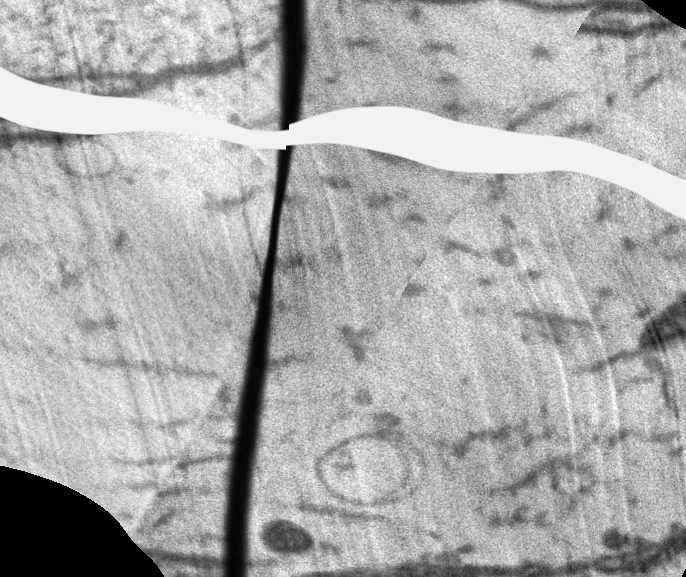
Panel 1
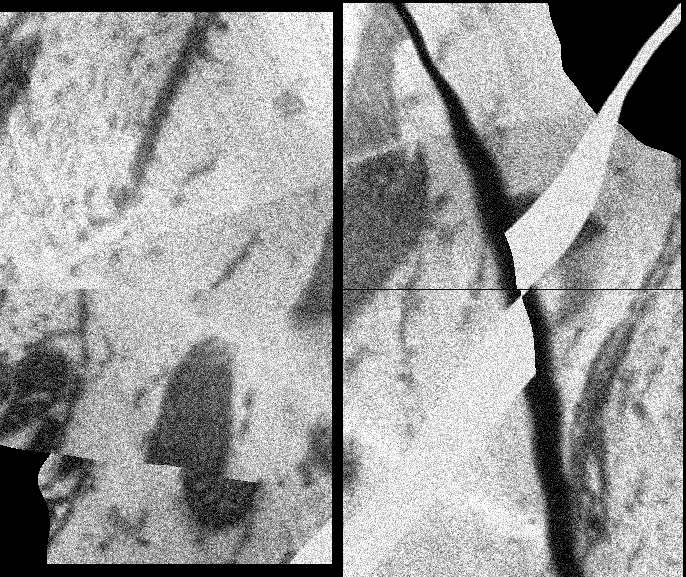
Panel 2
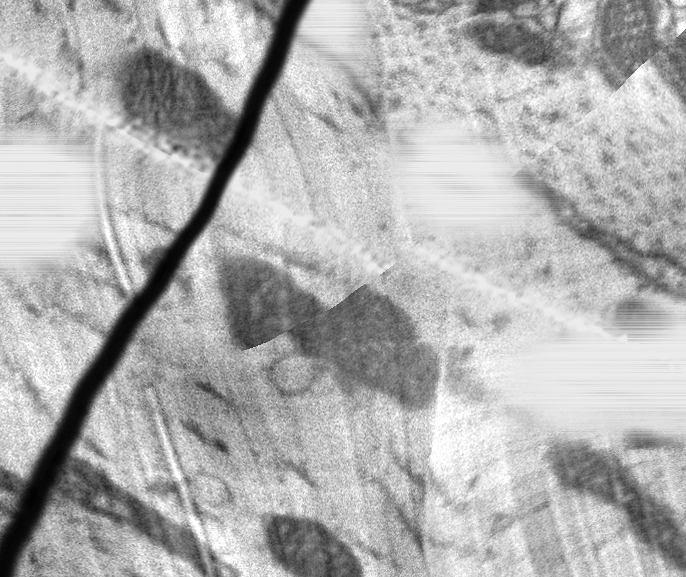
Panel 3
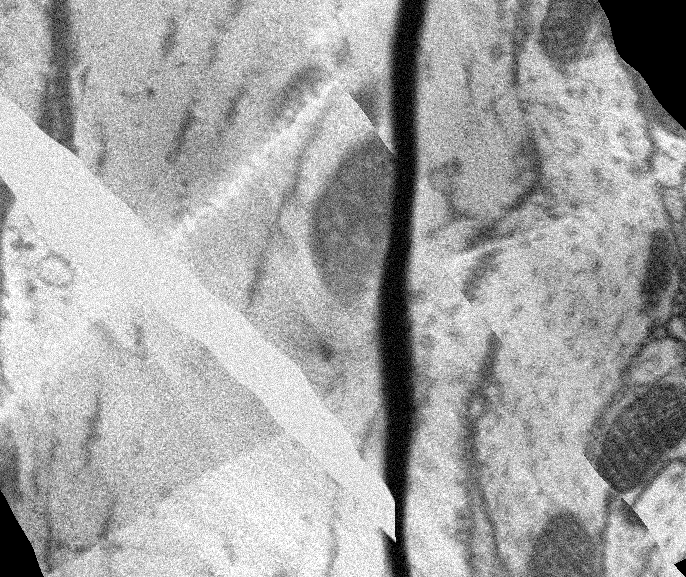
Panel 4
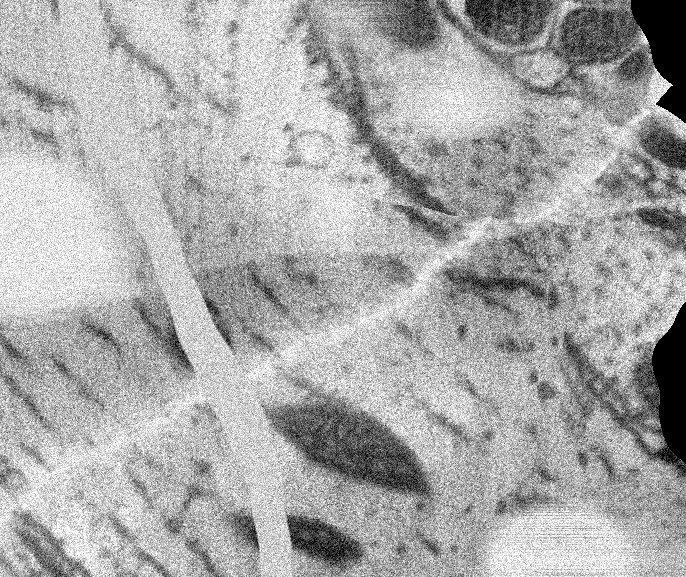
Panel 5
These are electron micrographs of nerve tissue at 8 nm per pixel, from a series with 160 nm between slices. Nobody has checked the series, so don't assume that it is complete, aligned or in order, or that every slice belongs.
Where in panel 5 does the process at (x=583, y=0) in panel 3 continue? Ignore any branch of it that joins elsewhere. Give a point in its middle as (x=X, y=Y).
(x=542, y=68)

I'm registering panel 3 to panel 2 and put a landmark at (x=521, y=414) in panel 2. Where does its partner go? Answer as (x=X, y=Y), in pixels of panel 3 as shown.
(x=191, y=394)

